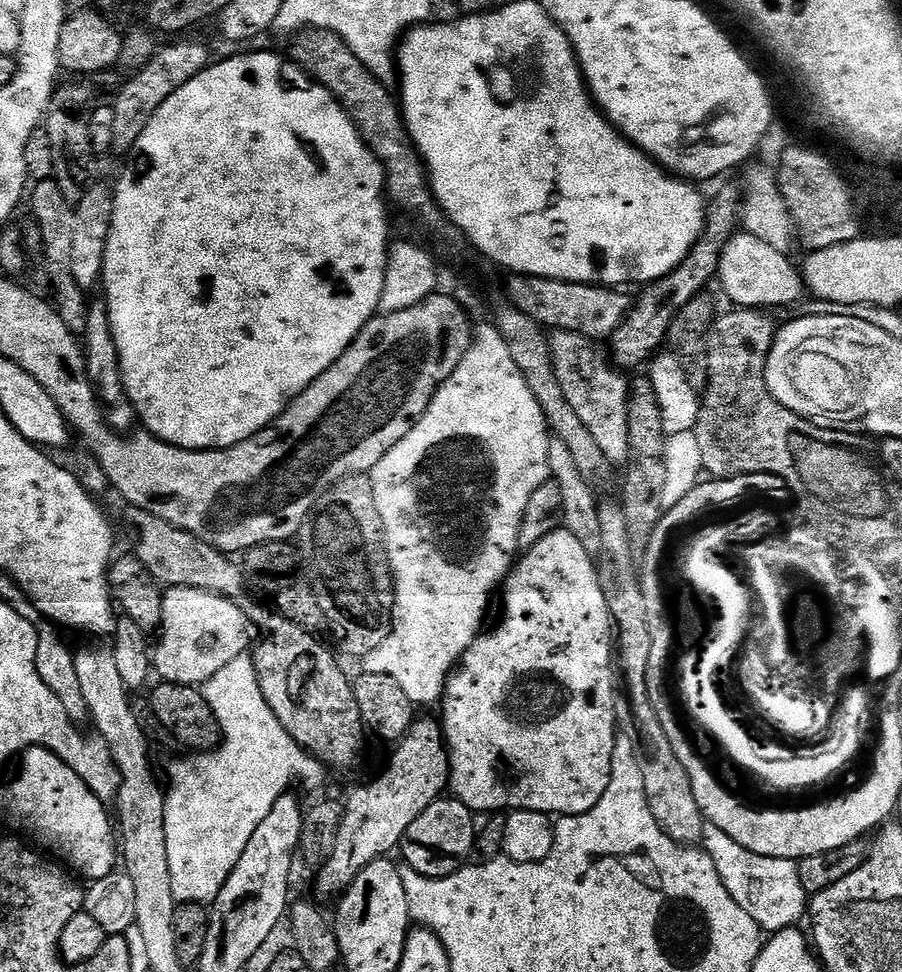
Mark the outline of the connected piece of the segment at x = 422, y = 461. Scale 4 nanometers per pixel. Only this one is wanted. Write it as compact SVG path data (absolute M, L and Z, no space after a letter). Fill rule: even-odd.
M491 323L484 324L475 329L471 346L466 350L462 362L448 378L444 385L434 394L426 414L413 424L412 429L374 466L370 473L372 489L374 490L374 502L378 506L378 514L382 518L384 527L384 548L388 551L388 565L392 568L392 582L396 585L396 605L392 611L392 629L387 638L374 650L370 650L362 657L363 671L370 674L386 674L386 678L394 678L398 686L410 698L413 706L420 704L432 704L441 699L444 691L444 683L448 680L448 674L456 666L460 657L464 655L477 636L481 635L485 627L484 615L488 612L488 603L492 600L492 591L503 585L507 575L512 570L512 565L518 556L520 543L518 542L518 530L522 526L522 514L526 514L526 502L530 502L530 494L538 490L550 478L548 470L548 442L550 433L548 423L542 414L542 406L538 406L538 398L526 386L526 378L522 378L522 370L514 366L514 358L510 358L510 349L502 334Z

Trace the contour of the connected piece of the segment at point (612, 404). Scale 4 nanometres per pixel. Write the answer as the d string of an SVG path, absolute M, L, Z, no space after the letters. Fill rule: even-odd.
M553 331L550 336L552 345L552 365L554 374L558 382L562 385L562 394L566 394L566 402L570 402L574 414L578 414L578 419L582 421L582 426L590 430L594 442L598 442L598 447L602 449L602 454L614 466L627 465L628 455L630 454L630 434L628 433L628 390L630 380L623 371L617 369L612 363L609 353L604 352L597 341L586 338L582 334L573 332Z

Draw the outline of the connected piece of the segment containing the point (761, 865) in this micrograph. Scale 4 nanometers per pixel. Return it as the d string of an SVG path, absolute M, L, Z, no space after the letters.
M709 823L704 825L702 852L714 870L718 870L718 878L722 878L722 886L726 886L730 898L734 898L734 902L738 902L738 906L742 906L742 910L746 910L765 933L797 927L803 916L805 919L810 897L806 890L802 890L797 861L754 854L746 850L746 846L738 846L730 834L722 834L718 826Z

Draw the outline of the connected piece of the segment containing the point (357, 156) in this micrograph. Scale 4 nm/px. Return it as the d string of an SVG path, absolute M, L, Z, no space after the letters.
M244 52L241 56L230 57L229 60L219 60L209 64L206 70L202 70L202 74L190 78L190 82L186 82L178 90L174 90L174 94L170 94L170 98L166 98L166 102L162 102L162 106L158 106L158 110L152 115L150 122L146 122L146 130L142 130L138 142L134 142L131 153L127 157L127 160L129 159L128 165L125 166L120 181L114 184L112 221L106 242L106 258L104 259L102 277L102 289L104 288L102 300L107 307L110 318L110 330L114 336L114 346L118 352L122 382L126 386L126 394L134 406L143 431L157 436L158 439L167 444L198 450L199 452L205 452L207 448L229 448L238 442L246 442L246 438L250 438L262 431L263 428L269 427L288 409L292 400L298 398L298 394L302 394L302 390L306 390L306 386L310 386L310 382L317 380L322 373L330 370L330 366L334 366L334 362L338 362L338 358L342 358L342 354L352 345L354 338L358 338L360 331L369 324L373 316L380 312L382 282L386 282L386 266L388 265L388 249L390 247L390 239L388 240L389 205L386 203L384 168L380 165L380 159L364 145L364 140L358 134L354 122L346 114L346 110L342 110L342 106L333 98L330 90L326 90L315 82L309 83L309 88L287 88L284 85L284 64L272 52Z

